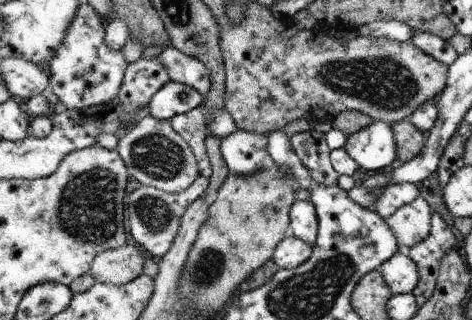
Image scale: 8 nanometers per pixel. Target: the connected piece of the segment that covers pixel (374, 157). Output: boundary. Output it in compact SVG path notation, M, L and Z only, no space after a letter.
M373 120L368 127L347 136L343 148L362 169L380 171L397 157L396 132L391 124Z

